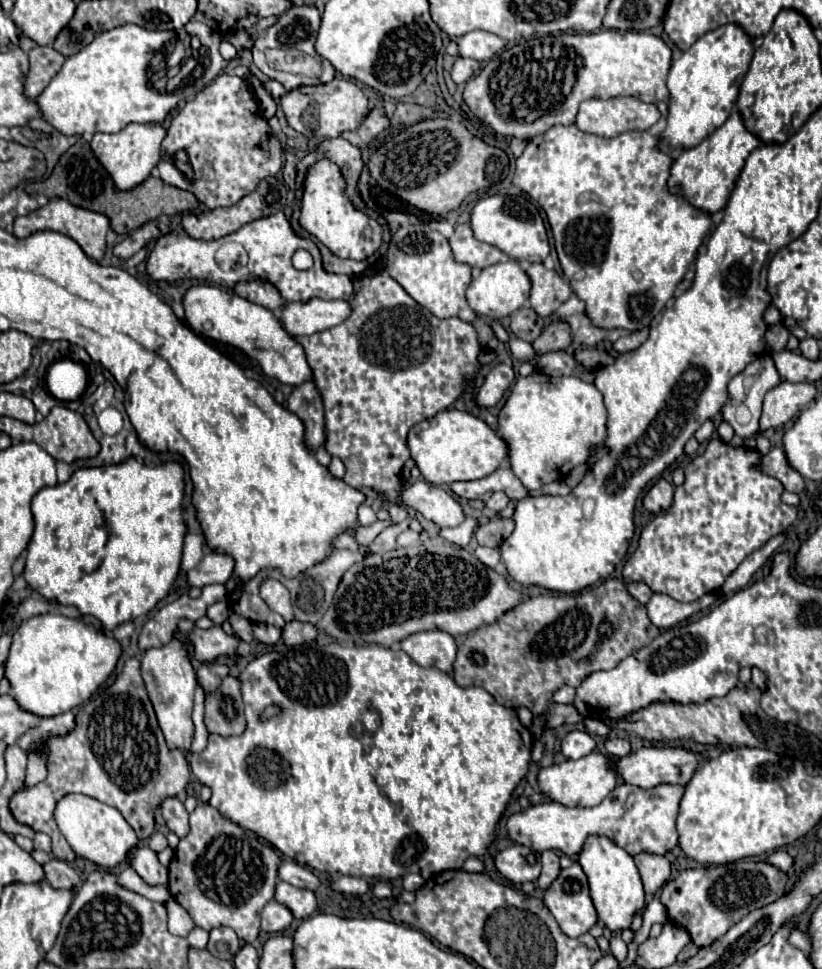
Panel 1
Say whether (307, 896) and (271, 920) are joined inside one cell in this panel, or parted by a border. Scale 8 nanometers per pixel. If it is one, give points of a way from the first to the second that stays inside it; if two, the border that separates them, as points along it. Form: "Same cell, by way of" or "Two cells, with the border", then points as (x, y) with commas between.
Two cells, with the border (274, 898), (276, 901), (279, 901), (282, 905), (285, 905), (292, 912), (292, 915), (295, 917), (295, 921)

